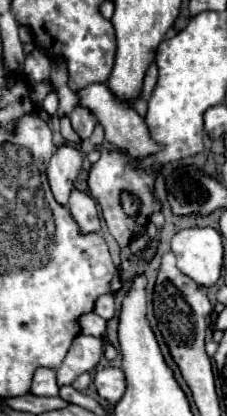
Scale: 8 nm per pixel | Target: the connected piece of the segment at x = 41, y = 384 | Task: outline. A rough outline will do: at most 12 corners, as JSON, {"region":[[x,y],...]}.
{"region":[[55,369],[35,371],[35,395],[57,395]]}

